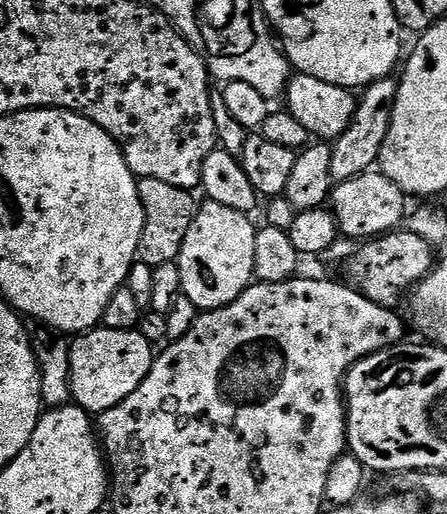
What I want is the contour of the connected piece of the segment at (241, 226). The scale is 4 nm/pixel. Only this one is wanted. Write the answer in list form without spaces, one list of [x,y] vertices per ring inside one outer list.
[[[210,200],[204,204],[193,217],[191,231],[187,231],[187,239],[183,239],[183,251],[176,259],[183,275],[182,294],[191,299],[199,311],[230,305],[242,291],[254,284],[255,239],[258,231],[258,226],[252,225],[246,214]]]

